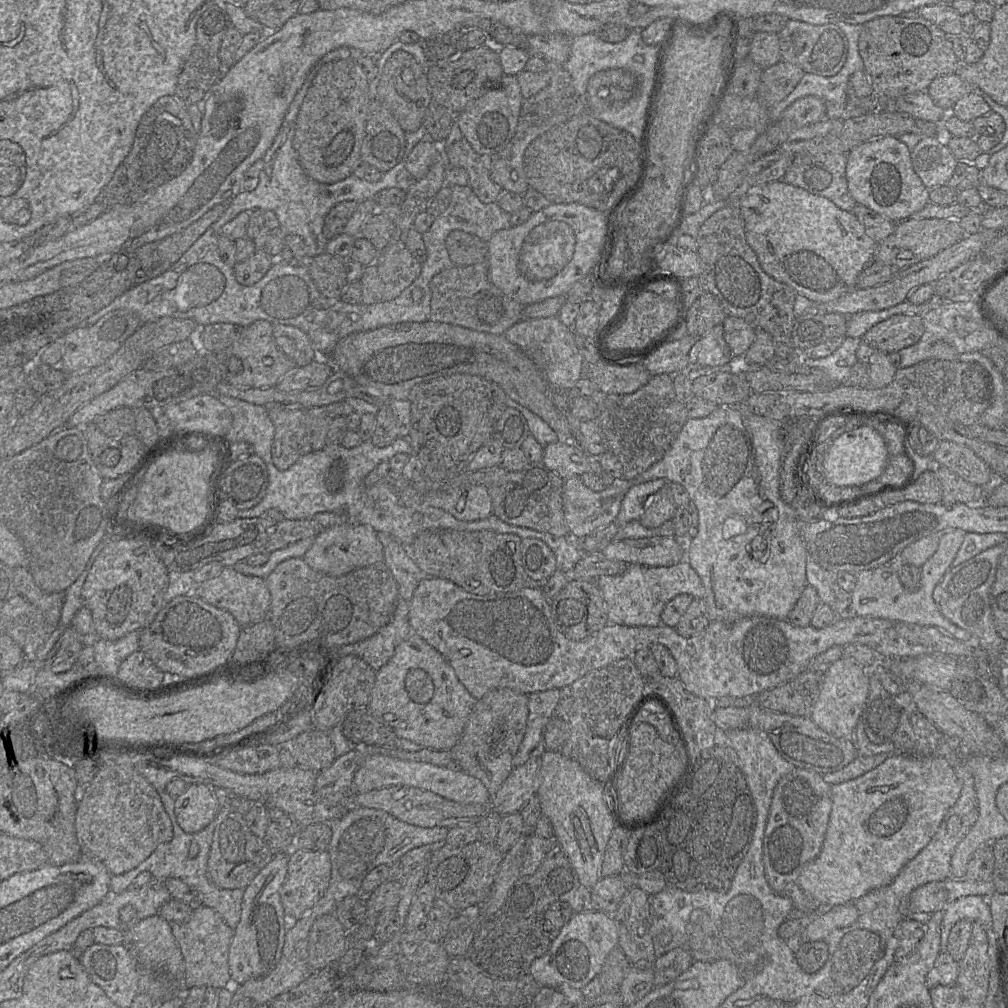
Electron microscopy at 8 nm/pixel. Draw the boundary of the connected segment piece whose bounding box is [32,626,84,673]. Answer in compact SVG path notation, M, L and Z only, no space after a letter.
M69 626L64 629L61 638L47 658L45 660L36 659L32 664L37 671L47 669L54 673L67 672L76 664L83 648L76 631Z

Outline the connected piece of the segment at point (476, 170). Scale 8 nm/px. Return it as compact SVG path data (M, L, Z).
M462 138L446 151L449 166L463 168L468 174L468 185L483 203L497 202L504 192L491 179L491 155L479 154Z

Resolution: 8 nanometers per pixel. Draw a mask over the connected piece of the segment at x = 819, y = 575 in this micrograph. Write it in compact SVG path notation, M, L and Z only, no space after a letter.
M807 554L806 579L807 584L817 591L820 602L827 604L835 611L835 598L840 587L837 584L837 573L822 568Z

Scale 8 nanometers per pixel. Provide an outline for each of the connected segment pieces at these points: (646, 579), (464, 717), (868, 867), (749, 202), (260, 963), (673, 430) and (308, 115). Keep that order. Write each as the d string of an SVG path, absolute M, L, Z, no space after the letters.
M687 560L668 567L651 567L638 564L628 564L627 569L619 575L601 576L596 584L602 593L608 615L608 624L624 626L648 626L656 627L661 624L661 613L665 605L679 594L689 594L693 598L703 599L705 588L702 581Z
M410 629L409 636L396 647L392 658L376 672L367 707L372 716L390 728L397 737L425 748L450 750L460 739L476 701L443 655Z
M895 754L886 759L876 768L853 780L831 785L832 808L822 848L819 855L813 861L808 863L802 870L797 880L798 885L816 902L818 902L821 907L833 907L835 905L852 903L854 900L864 896L870 891L890 884L904 866L931 841L946 813L958 800L961 790L962 782L955 774L953 767L945 758L938 755L917 758Z
M772 181L750 188L737 200L744 223L746 241L755 252L761 268L775 280L785 283L815 303L835 300L856 287L861 271L874 259L878 243L857 217L842 210L826 197L785 183Z
M290 852L273 855L272 860L244 889L241 917L229 949L228 964L234 985L268 974L281 958L287 929L280 889L287 875L289 857Z
M671 374L654 375L631 394L597 391L590 398L599 411L599 426L606 438L607 450L621 462L625 480L636 478L661 460L689 419L685 403L676 397Z
M355 59L330 61L319 69L301 103L294 134L295 152L310 178L330 184L352 174L359 159L369 104L369 81Z

